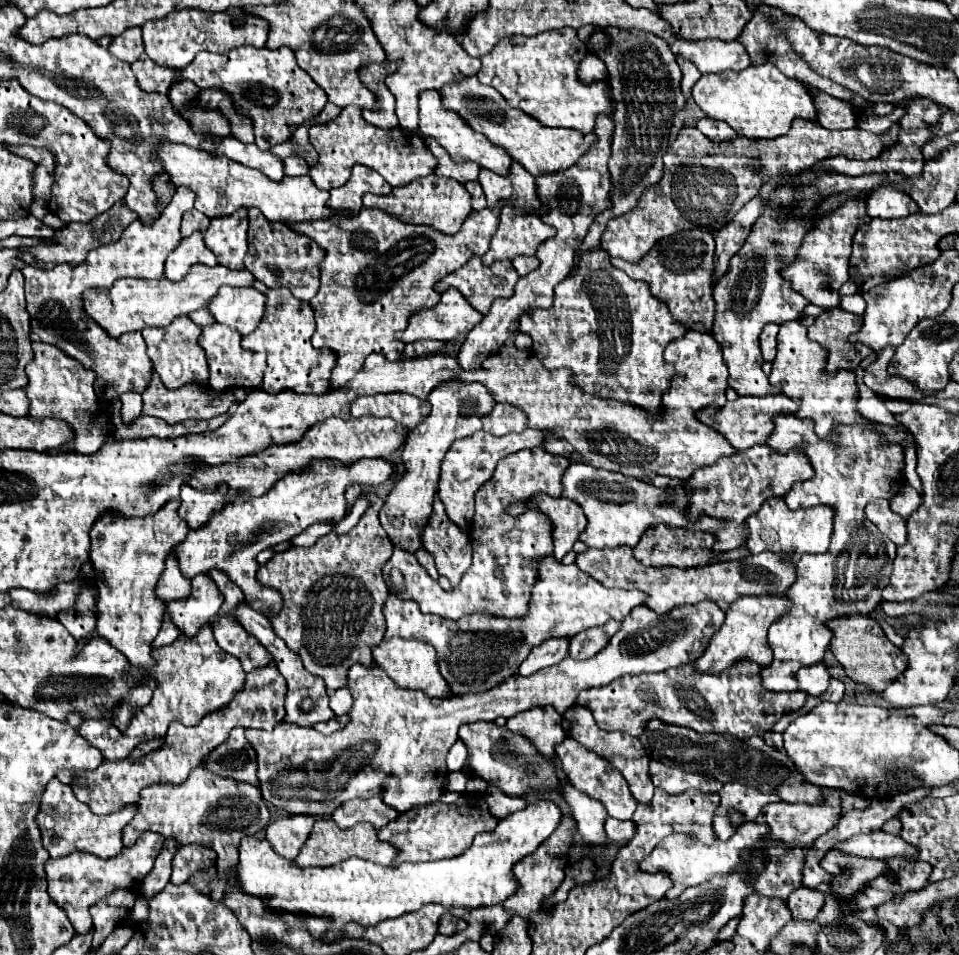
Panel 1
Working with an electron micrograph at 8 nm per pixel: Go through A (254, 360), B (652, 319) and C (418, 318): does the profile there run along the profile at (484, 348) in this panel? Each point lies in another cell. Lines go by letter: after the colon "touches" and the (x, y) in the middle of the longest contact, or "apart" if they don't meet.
A: apart
B: touches (553, 298)
C: touches (473, 328)

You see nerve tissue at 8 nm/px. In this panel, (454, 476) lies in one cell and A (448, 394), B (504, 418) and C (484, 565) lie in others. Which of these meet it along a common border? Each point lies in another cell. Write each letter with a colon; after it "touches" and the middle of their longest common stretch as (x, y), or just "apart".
A: touches (446, 453)
B: touches (502, 435)
C: touches (491, 477)

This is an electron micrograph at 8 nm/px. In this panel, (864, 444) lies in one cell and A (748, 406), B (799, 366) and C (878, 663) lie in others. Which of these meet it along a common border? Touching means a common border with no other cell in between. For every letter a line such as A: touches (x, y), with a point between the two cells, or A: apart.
A: touches (774, 423)
B: touches (814, 425)
C: touches (838, 617)

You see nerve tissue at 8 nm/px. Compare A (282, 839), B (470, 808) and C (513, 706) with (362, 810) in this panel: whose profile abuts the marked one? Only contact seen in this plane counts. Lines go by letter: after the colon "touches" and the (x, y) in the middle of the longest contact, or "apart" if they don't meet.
A: apart
B: touches (388, 823)
C: touches (367, 798)

